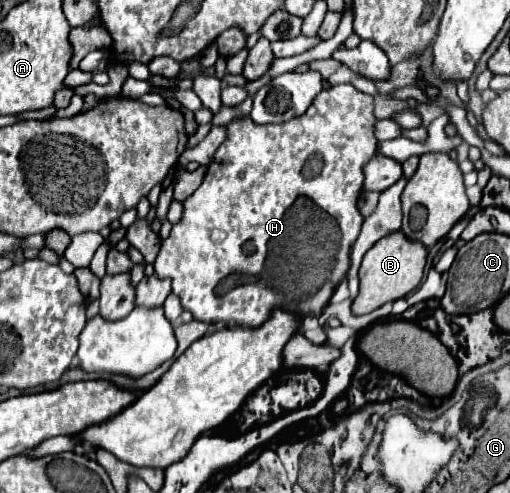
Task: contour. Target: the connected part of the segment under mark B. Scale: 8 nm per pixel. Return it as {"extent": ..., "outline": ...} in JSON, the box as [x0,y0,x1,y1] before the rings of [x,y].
{"extent":[352,232,428,316],"outline":[[[394,232],[394,234],[388,234],[386,238],[378,240],[366,252],[362,266],[358,270],[360,292],[354,298],[352,314],[354,316],[368,314],[368,312],[384,306],[386,302],[394,302],[398,298],[404,298],[408,292],[412,292],[424,276],[426,254],[428,254],[428,250],[424,246],[418,246],[418,242],[406,242],[406,238],[402,238],[402,232]]]}

